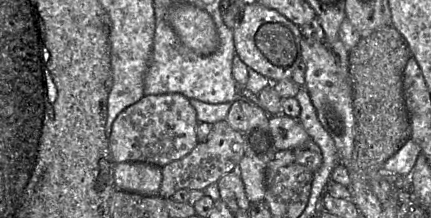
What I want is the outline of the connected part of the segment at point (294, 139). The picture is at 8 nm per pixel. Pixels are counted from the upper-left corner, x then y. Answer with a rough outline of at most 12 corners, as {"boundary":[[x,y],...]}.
{"boundary":[[269,116],[277,150],[293,150],[311,139],[298,119]]}

